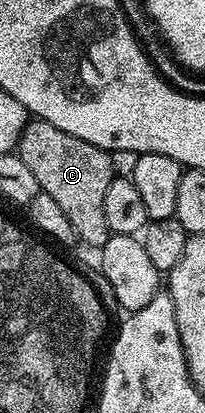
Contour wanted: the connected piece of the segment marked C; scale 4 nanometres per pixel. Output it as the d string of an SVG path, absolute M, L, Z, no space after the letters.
M31 118L23 128L17 154L21 162L29 166L33 178L37 178L39 191L49 194L49 198L61 206L76 237L94 250L102 249L109 235L105 222L105 194L109 191L109 182L116 177L111 153L93 146L93 142L73 138L73 134L65 134L65 130L49 126L49 122Z

